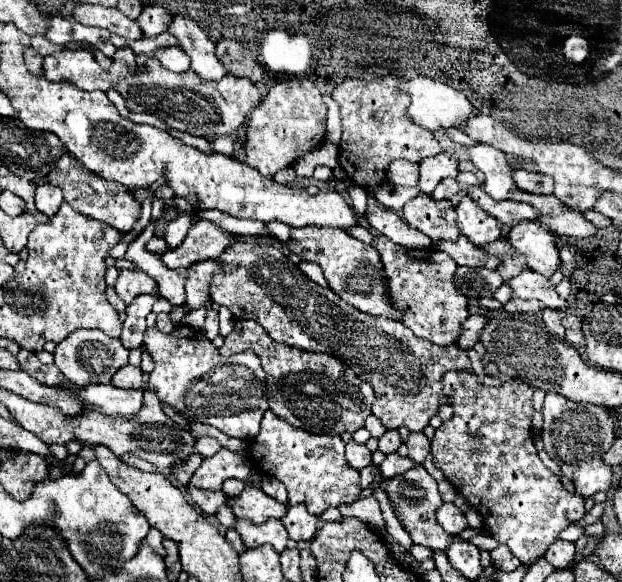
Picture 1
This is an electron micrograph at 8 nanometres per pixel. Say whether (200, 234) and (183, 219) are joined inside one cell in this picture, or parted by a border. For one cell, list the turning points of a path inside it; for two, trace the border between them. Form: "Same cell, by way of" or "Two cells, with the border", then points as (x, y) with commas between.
Two cells, with the border (171, 249), (177, 248), (186, 239), (186, 236), (190, 231), (191, 225)

